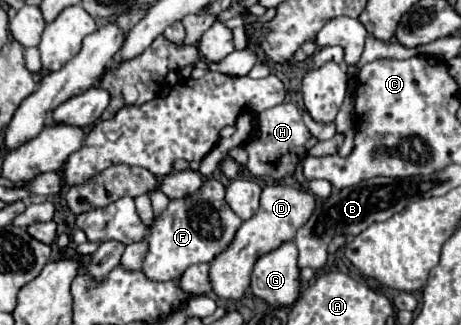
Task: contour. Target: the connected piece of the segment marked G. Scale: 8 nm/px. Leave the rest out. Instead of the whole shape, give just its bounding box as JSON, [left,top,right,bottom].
[251,241,301,307]

